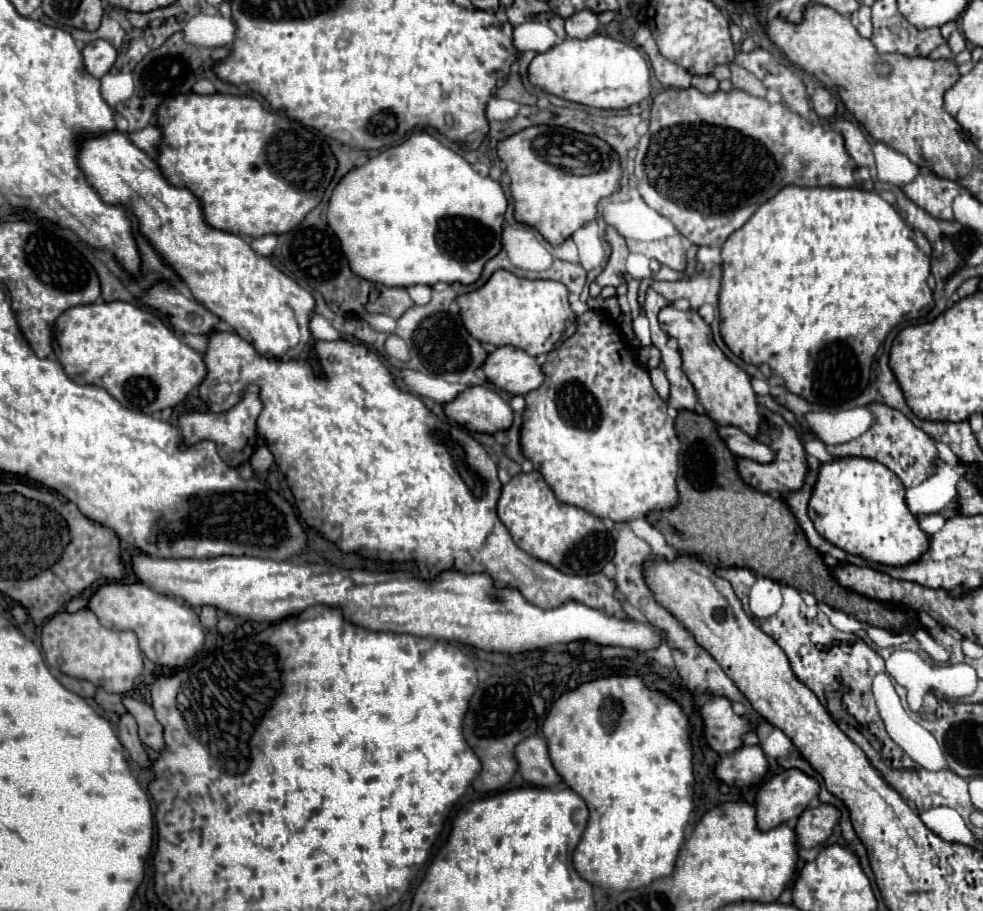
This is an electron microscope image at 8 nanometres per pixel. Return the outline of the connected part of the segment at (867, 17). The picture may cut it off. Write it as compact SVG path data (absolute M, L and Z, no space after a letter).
M861 5L853 17L855 17L855 27L857 27L859 35L871 37L871 9L867 5Z

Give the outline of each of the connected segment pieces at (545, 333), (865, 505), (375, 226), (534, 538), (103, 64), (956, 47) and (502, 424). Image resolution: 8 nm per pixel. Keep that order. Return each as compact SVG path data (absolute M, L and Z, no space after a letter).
M495 271L487 283L471 293L455 297L465 329L481 343L495 347L513 345L529 355L549 353L575 333L575 313L569 307L569 291L557 281L519 279L509 271Z
M835 457L819 467L809 517L821 537L873 563L909 565L927 549L927 535L905 505L903 485L885 465L867 457Z
M415 131L407 141L403 141L401 145L395 145L383 153L379 153L377 157L369 159L365 165L351 169L333 189L331 199L329 199L329 209L327 209L327 223L333 229L333 233L337 235L341 249L349 261L349 267L353 273L357 273L359 277L373 281L373 283L381 283L385 287L409 287L409 285L435 285L439 281L443 283L475 283L479 279L479 273L483 269L483 265L495 257L501 249L501 227L503 227L503 213L507 209L507 199L505 193L501 189L501 185L497 181L493 181L491 177L481 177L477 171L473 171L473 167L461 157L457 152L445 147L443 143L439 143L435 137L431 137L426 131Z
M539 471L519 473L503 485L497 515L509 529L513 541L531 557L553 565L567 575L591 575L599 573L609 561L611 533L603 521L575 505L557 501L549 485Z
M95 39L95 41L87 43L83 47L81 55L83 55L83 65L85 65L87 73L91 73L97 79L103 77L117 59L117 51L105 39Z
M953 31L951 35L949 35L949 47L951 47L951 51L953 51L953 55L957 55L957 53L961 53L963 49L965 49L965 37L961 35L961 31Z
M475 385L461 391L453 401L443 405L445 415L467 431L495 433L511 427L513 411L495 391Z

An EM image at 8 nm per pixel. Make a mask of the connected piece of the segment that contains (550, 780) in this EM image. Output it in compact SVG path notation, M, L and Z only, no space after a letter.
M531 735L521 741L515 749L515 757L519 761L519 773L525 781L539 787L555 787L563 781L549 759L547 741L539 735Z

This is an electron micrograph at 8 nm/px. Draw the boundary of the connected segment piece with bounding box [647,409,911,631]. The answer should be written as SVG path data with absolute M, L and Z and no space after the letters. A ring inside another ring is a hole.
M679 411L675 429L681 439L677 491L679 501L669 511L651 511L647 521L661 531L677 551L699 555L711 567L745 567L761 577L771 577L799 591L809 591L819 603L845 611L859 621L889 631L911 631L903 613L889 609L881 601L873 601L859 593L843 589L829 573L817 549L811 549L797 519L791 515L783 499L769 493L759 493L741 481L735 467L735 457L729 453L717 435L717 425L695 411ZM683 481L689 485L689 495L683 501Z

